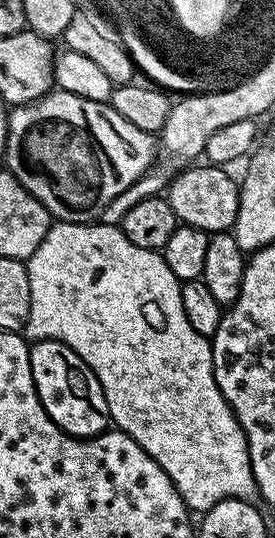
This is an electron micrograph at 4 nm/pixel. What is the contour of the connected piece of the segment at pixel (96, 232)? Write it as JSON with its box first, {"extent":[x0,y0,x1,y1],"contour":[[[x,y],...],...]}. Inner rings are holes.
{"extent":[25,221,257,515],"contour":[[[55,221],[45,235],[45,239],[41,239],[41,247],[37,247],[37,251],[33,251],[33,255],[27,258],[25,264],[29,271],[29,299],[31,300],[25,330],[26,336],[35,341],[60,341],[73,347],[73,351],[77,351],[77,355],[81,355],[81,359],[91,368],[93,375],[97,375],[97,379],[101,383],[101,391],[105,395],[105,403],[109,403],[109,415],[114,428],[130,435],[159,464],[161,471],[165,471],[165,475],[169,475],[173,487],[177,487],[188,510],[202,515],[217,503],[230,497],[254,498],[257,490],[245,431],[239,426],[239,420],[235,418],[235,412],[229,407],[225,395],[221,395],[221,387],[217,387],[217,379],[213,375],[210,340],[197,335],[197,331],[193,331],[193,326],[189,324],[189,319],[185,319],[185,307],[181,307],[183,286],[177,279],[177,275],[173,275],[173,271],[169,271],[169,263],[165,263],[162,252],[129,243],[129,239],[125,239],[125,235],[118,225],[102,223],[82,225],[68,221]]]}

